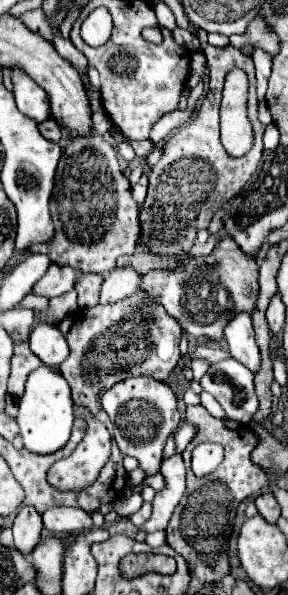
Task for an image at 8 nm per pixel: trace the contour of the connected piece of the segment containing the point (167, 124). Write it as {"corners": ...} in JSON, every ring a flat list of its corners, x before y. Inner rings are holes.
{"corners":[[186,109,186,111,172,111,172,113,168,113,168,115,164,115,164,117,160,117,156,123,154,123,154,127,152,127,152,137,156,137,156,143,160,143,162,139,166,139,166,135,172,131,172,129,176,129,176,127,180,127,182,123,186,123,190,119,190,111]]}

